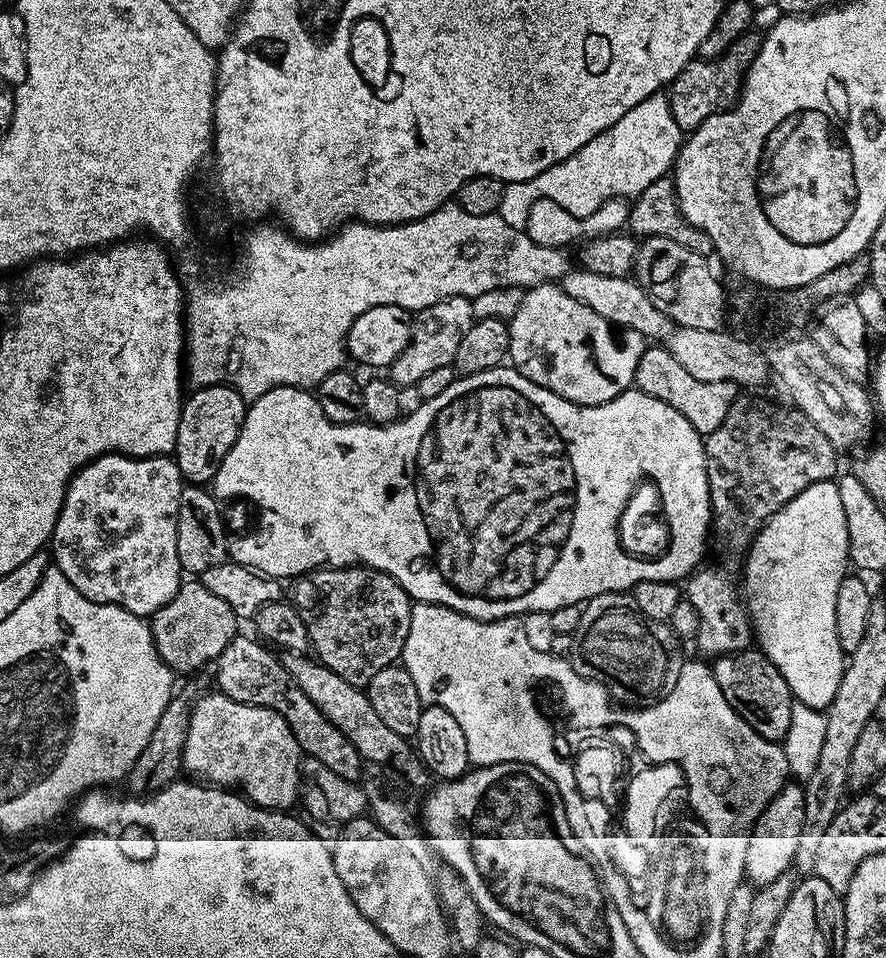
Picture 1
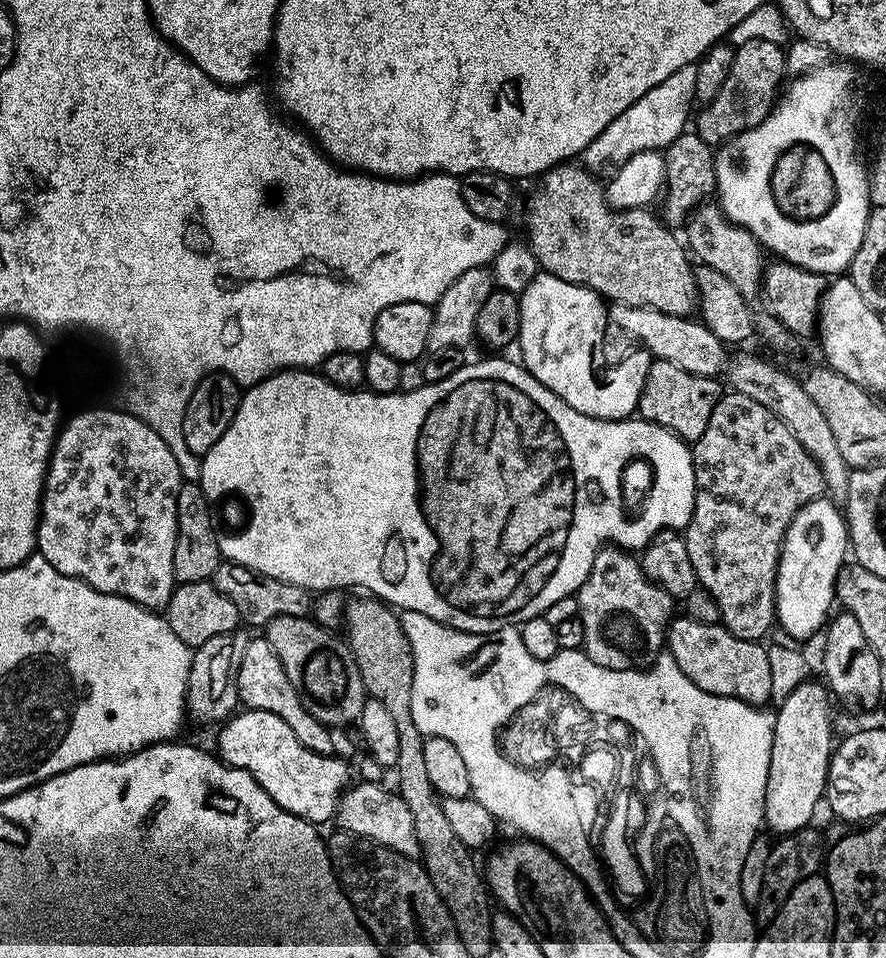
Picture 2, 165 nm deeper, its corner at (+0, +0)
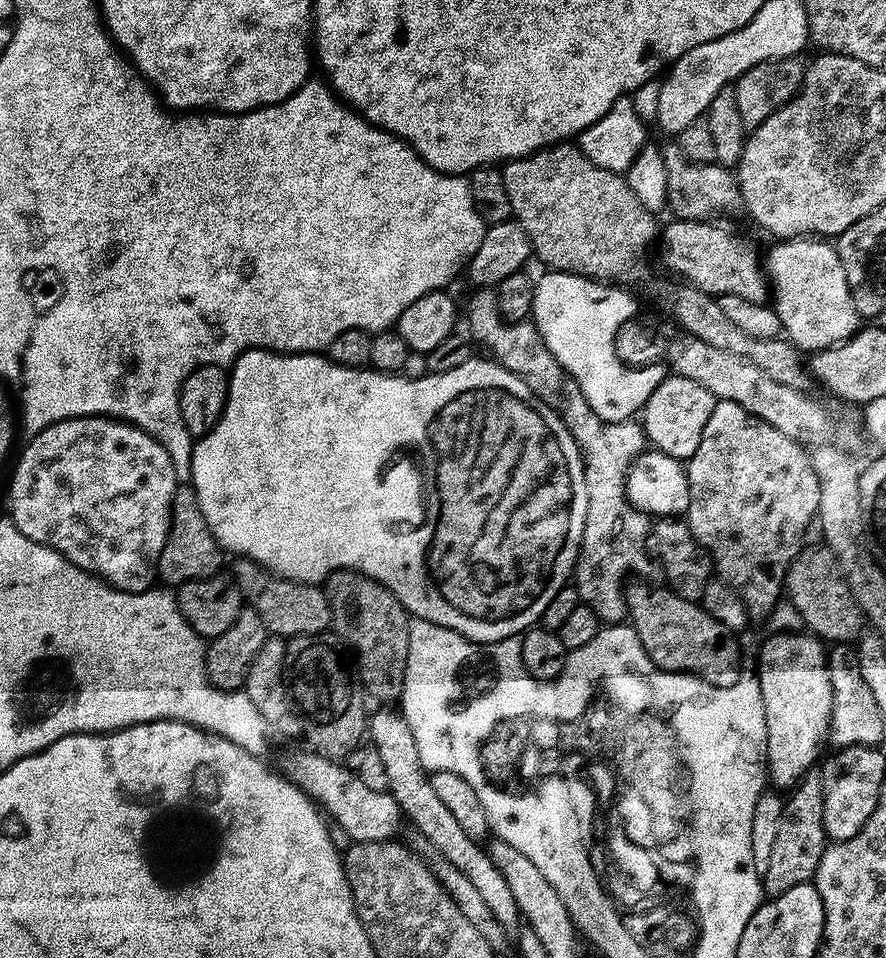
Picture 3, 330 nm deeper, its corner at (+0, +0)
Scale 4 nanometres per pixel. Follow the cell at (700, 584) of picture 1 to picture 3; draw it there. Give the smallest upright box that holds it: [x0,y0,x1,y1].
[686,400,818,621]

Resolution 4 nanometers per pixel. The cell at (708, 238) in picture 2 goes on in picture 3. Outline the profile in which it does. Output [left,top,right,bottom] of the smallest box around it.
[660,143,744,221]

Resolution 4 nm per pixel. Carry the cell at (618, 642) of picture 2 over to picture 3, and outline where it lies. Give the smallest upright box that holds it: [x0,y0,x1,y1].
[468,290,661,622]

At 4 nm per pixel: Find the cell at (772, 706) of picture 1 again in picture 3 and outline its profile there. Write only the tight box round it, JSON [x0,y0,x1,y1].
[626,582,740,686]

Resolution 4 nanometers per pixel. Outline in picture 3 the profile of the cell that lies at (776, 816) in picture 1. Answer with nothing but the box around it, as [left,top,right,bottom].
[758,631,832,790]

